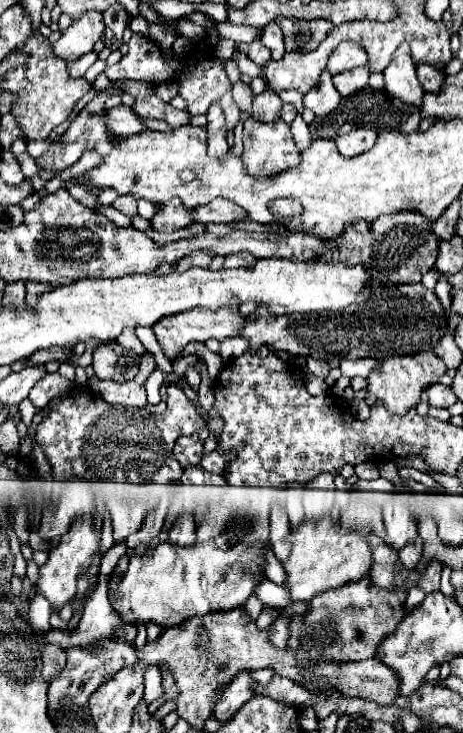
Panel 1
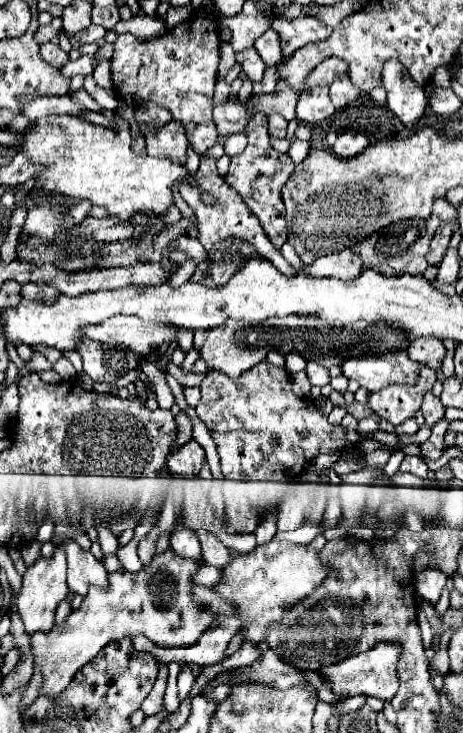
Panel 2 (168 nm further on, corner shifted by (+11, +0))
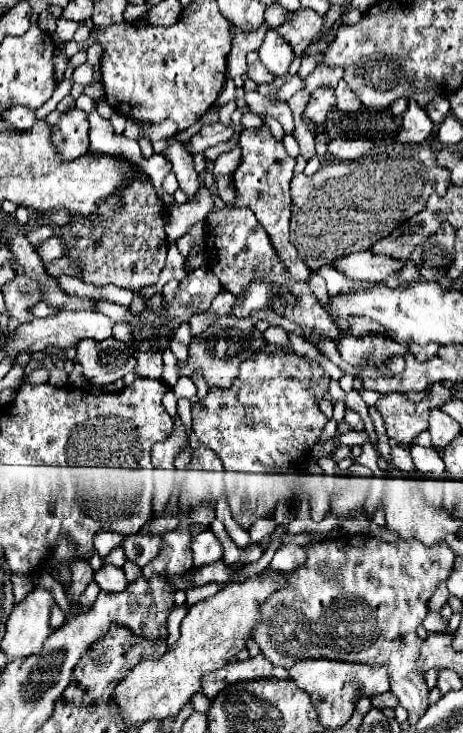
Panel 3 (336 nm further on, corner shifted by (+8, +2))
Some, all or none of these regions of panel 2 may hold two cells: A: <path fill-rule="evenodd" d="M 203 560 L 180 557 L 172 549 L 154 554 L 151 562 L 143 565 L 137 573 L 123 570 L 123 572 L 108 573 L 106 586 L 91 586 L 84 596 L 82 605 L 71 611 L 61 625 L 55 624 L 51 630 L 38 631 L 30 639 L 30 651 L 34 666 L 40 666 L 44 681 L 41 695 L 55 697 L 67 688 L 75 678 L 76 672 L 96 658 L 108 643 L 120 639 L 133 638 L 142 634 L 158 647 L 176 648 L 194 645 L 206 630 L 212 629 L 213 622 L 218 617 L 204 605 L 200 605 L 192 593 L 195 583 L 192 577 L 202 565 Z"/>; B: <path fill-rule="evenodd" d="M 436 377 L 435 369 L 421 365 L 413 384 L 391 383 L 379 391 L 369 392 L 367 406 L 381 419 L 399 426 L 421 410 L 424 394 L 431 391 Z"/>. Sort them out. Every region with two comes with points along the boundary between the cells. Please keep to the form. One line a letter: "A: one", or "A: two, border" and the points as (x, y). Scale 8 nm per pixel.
A: one
B: one

